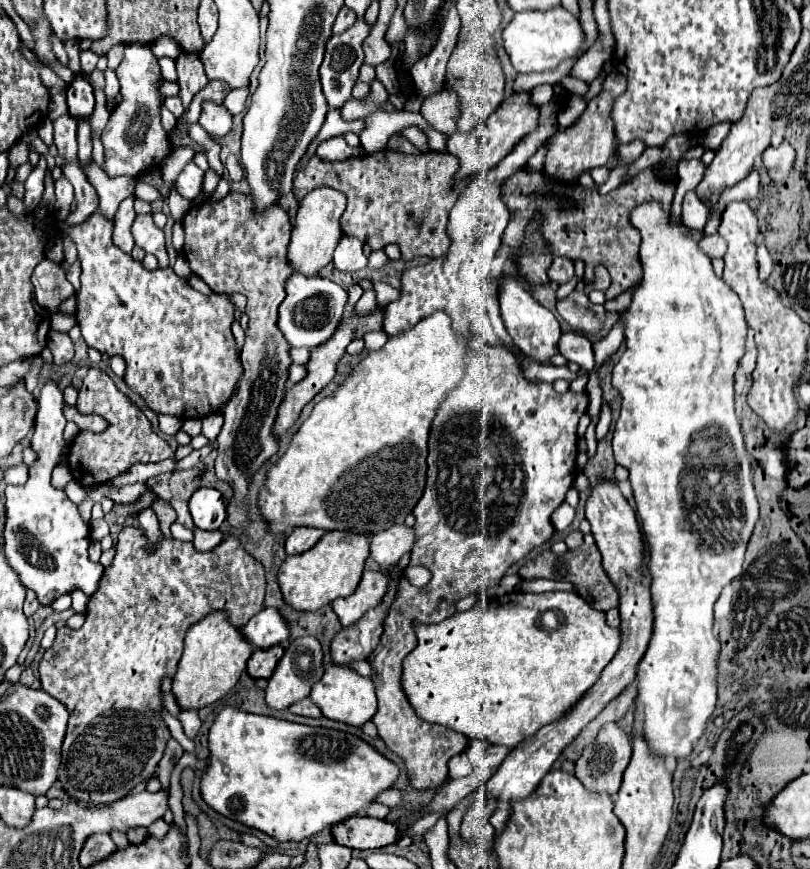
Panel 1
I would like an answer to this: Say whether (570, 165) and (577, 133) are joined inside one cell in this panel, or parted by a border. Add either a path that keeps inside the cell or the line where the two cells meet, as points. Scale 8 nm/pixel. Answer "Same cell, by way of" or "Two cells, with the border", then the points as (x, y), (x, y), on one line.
Same cell, by way of (572, 149)

